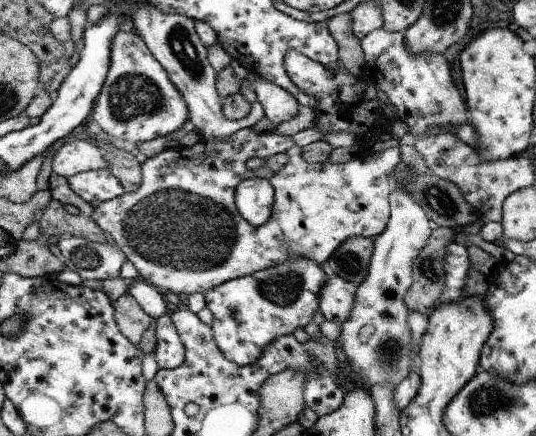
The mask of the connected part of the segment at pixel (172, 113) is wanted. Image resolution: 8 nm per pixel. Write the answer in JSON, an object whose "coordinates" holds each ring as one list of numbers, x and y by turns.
{"coordinates":[[121,27,119,32,113,36,110,53,111,66,109,66,107,78,86,123,93,128,97,128,106,136,119,138,119,140,130,140,134,143,153,140,159,136,167,136,167,134,171,134,183,127,183,124,188,121,187,103,183,100,183,96,175,88,175,85,169,80,169,75,165,72,165,68,151,54,139,34,128,27]]}

